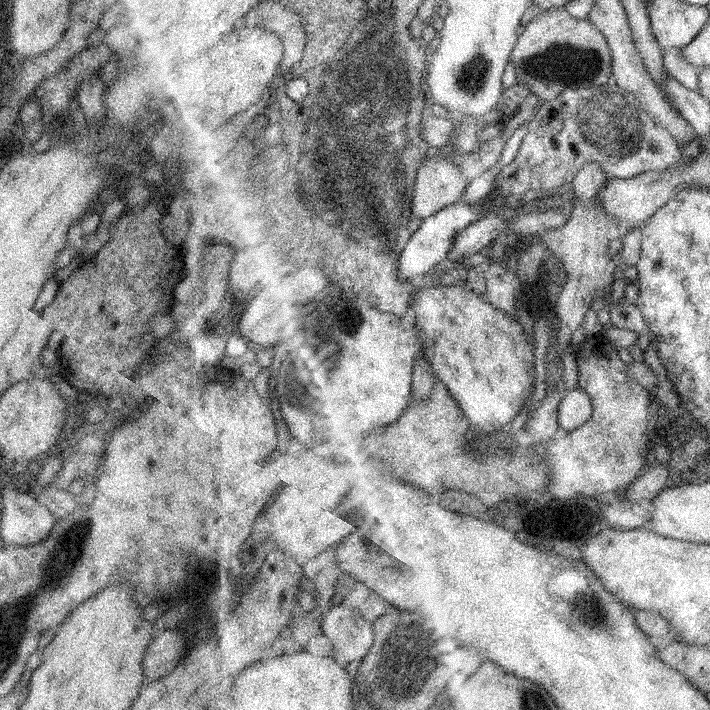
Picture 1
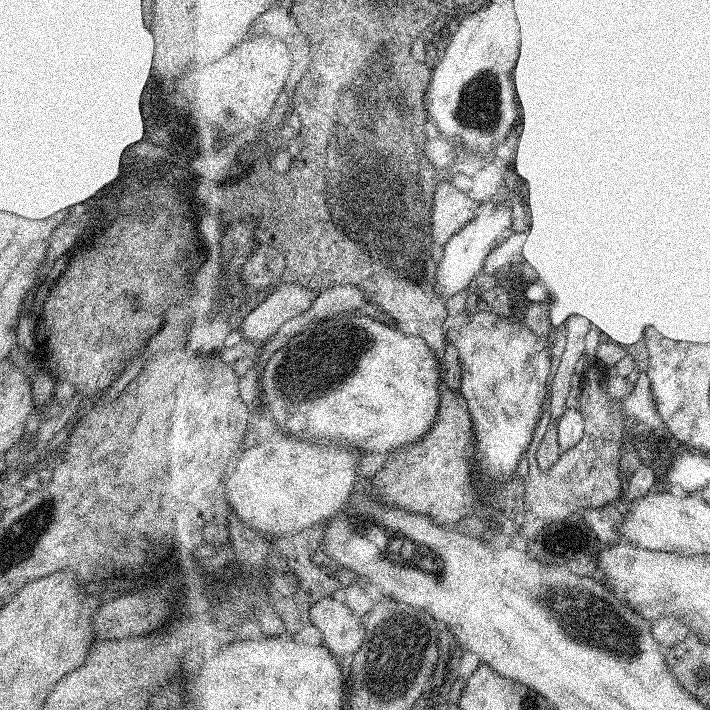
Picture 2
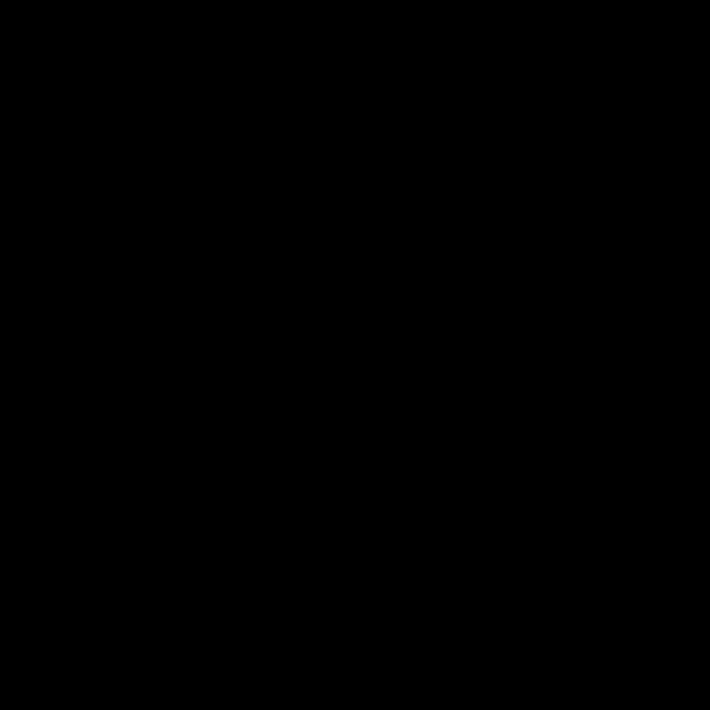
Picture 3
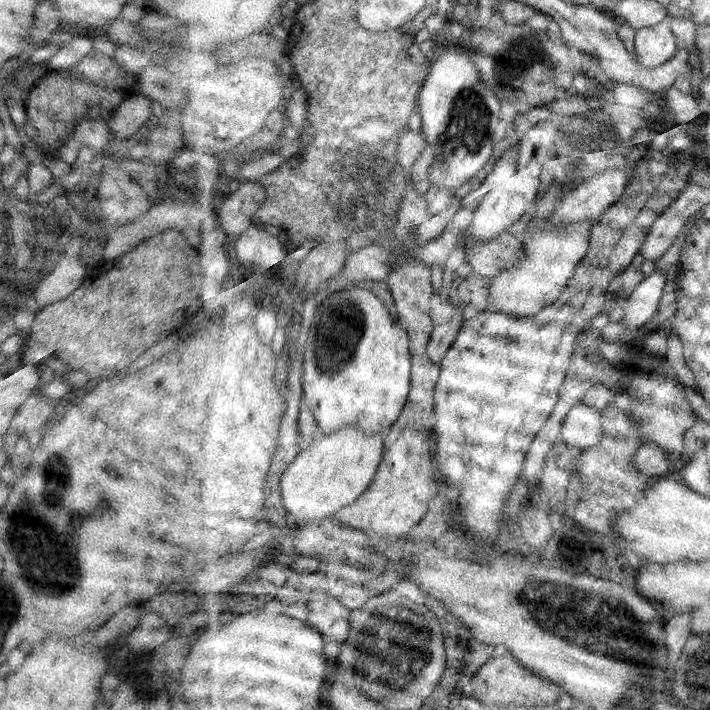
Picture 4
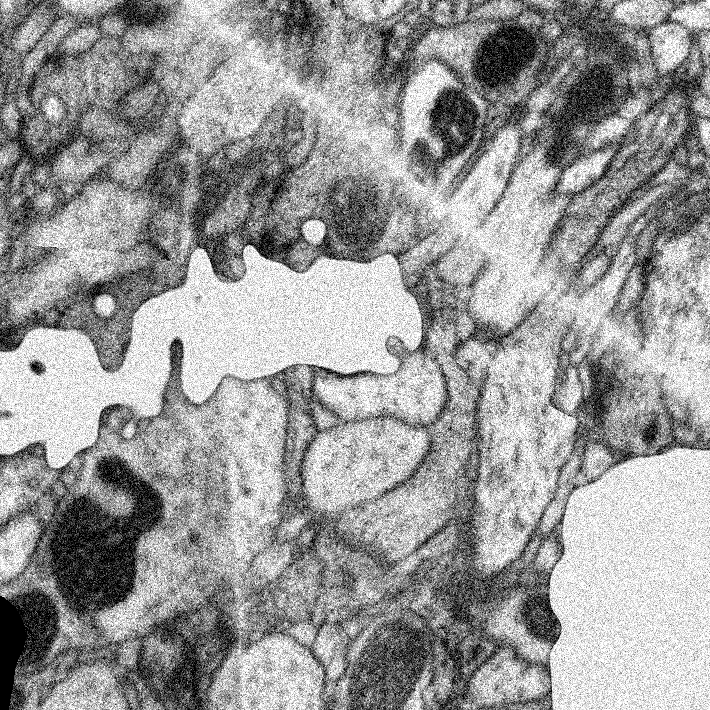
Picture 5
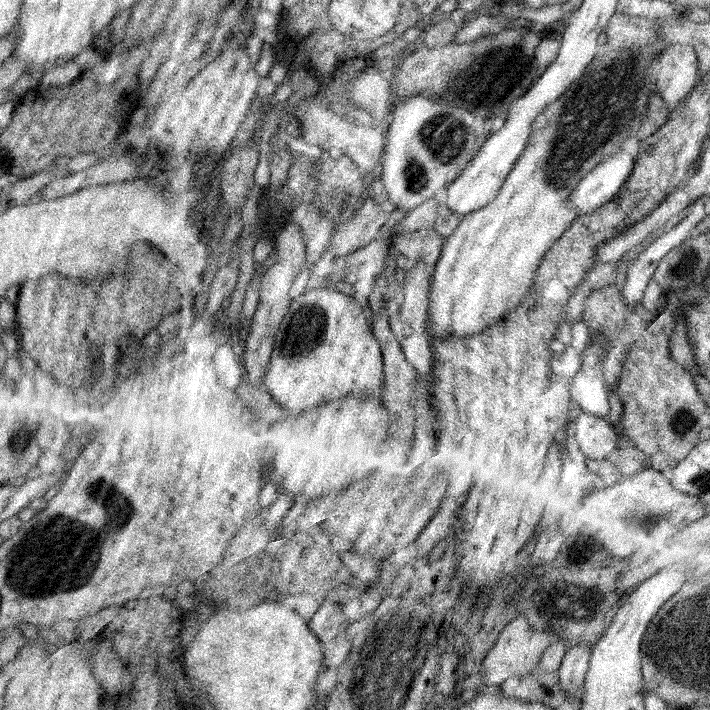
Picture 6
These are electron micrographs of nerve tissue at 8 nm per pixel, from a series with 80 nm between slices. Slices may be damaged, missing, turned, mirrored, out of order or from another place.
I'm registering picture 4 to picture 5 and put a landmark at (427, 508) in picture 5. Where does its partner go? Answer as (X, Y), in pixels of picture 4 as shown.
(394, 505)

